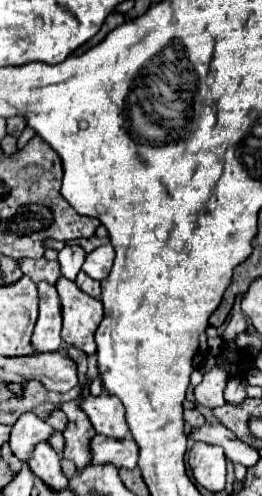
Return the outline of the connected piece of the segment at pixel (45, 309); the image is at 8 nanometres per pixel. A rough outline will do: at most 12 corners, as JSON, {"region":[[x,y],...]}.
{"region":[[38,283],[40,317],[34,353],[62,345],[60,301],[54,285]]}

